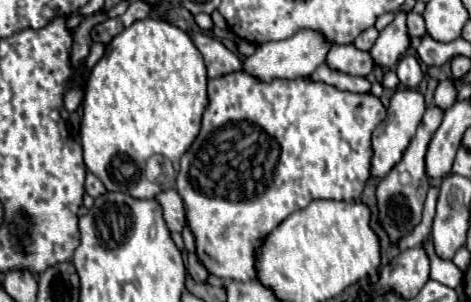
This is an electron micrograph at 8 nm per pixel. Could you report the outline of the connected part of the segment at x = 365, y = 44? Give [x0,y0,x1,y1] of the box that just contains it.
[355,28,379,50]

